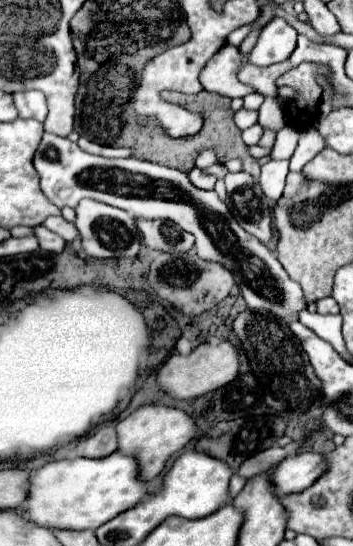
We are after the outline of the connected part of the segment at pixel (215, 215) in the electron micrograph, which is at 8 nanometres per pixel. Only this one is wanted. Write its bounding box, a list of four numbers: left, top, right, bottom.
[34,132,306,318]

